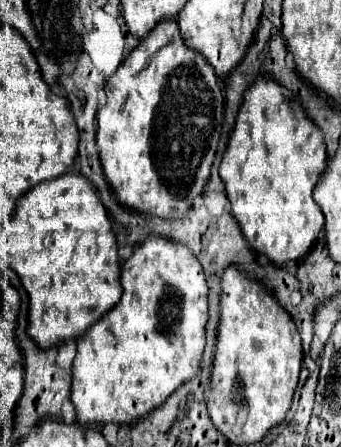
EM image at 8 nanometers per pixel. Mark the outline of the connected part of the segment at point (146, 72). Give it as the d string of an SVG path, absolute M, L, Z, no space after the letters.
M172 19L158 23L152 33L162 33L170 43L152 53L144 45L136 47L116 69L116 73L110 75L104 85L106 103L98 111L96 145L104 177L124 207L160 219L180 219L192 207L194 197L202 193L210 177L210 165L214 161L222 129L222 83L206 57L186 47Z

